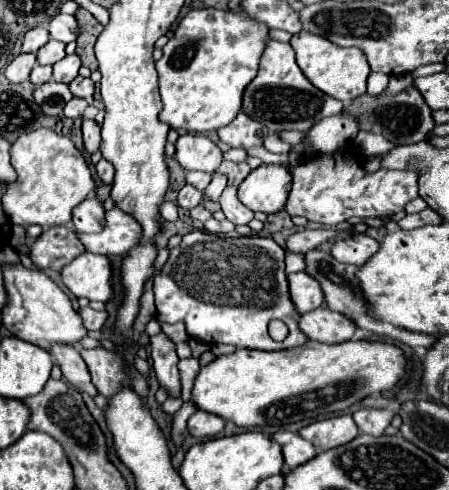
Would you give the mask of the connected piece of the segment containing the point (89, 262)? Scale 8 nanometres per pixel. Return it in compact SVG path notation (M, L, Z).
M82 253L72 263L64 265L62 271L62 283L76 295L86 297L90 301L102 301L106 303L112 297L112 269L110 259L106 255L94 255L94 253Z

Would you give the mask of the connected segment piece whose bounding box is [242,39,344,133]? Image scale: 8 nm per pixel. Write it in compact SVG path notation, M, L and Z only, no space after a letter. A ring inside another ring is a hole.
M270 39L266 43L266 49L260 57L260 69L258 75L250 81L250 85L244 89L242 97L242 111L260 121L262 125L268 127L268 131L288 131L288 129L298 129L298 131L308 131L312 125L322 121L324 117L338 115L342 111L342 103L326 97L326 93L318 91L300 71L294 59L294 49L290 43L280 43L276 39Z

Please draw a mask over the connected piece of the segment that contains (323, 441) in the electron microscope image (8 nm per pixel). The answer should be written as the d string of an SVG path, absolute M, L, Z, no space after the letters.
M338 415L322 421L314 421L298 431L300 437L310 441L318 451L326 451L330 447L340 447L358 435L358 427L352 415Z

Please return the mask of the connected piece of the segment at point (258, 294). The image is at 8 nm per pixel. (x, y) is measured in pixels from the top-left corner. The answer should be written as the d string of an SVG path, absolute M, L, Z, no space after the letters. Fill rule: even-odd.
M190 231L184 235L182 243L170 251L166 265L154 277L156 317L166 323L182 321L190 337L206 341L208 345L230 343L262 351L300 347L308 341L302 331L298 331L300 315L290 303L284 255L286 251L272 239ZM278 317L290 329L288 337L280 343L272 341L268 335L268 323Z

